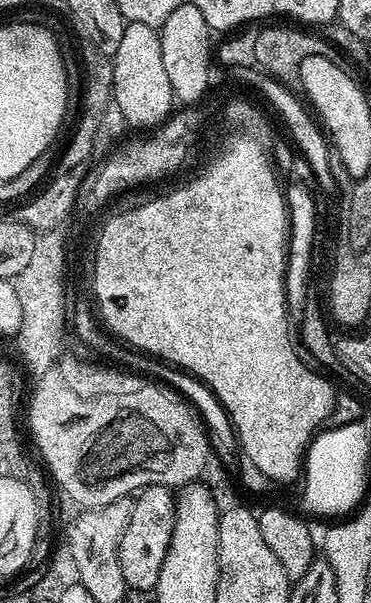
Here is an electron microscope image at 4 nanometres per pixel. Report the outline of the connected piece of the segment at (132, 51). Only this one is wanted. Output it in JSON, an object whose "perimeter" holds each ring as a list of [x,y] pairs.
{"perimeter":[[[126,23],[123,29],[123,42],[111,57],[113,68],[113,100],[122,111],[130,128],[154,129],[175,111],[175,100],[171,80],[163,65],[163,45],[161,32],[151,25]]]}

